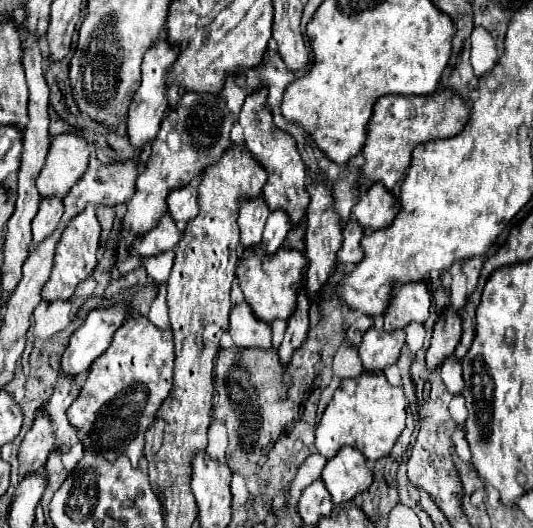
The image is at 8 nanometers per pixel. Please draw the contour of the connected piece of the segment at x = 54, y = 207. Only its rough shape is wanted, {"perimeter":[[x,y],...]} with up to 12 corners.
{"perimeter":[[41,199],[33,245],[43,243],[63,217],[61,199]]}

